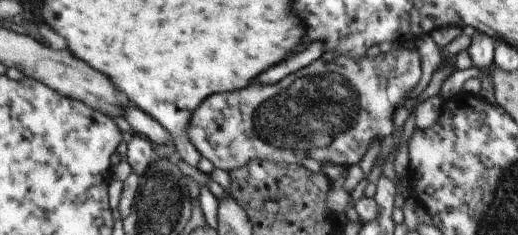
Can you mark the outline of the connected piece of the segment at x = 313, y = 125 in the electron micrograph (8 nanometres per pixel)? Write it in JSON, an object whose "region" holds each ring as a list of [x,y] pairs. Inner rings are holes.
{"region":[[[398,47],[389,52],[380,52],[380,57],[382,61],[378,63],[378,69],[380,69],[378,73],[380,79],[384,79],[386,89],[372,87],[370,57],[358,57],[354,61],[352,57],[330,51],[326,57],[320,57],[312,65],[288,75],[276,85],[252,83],[240,93],[236,91],[236,93],[214,95],[193,115],[189,129],[191,140],[203,157],[208,158],[215,167],[228,173],[249,164],[252,160],[300,164],[310,157],[310,159],[318,159],[320,164],[336,164],[345,167],[356,165],[374,139],[380,141],[386,135],[392,134],[394,109],[403,105],[408,93],[420,79],[420,59],[416,49],[407,50]],[[342,139],[344,141],[348,139],[352,149],[338,151],[336,145]]]}

